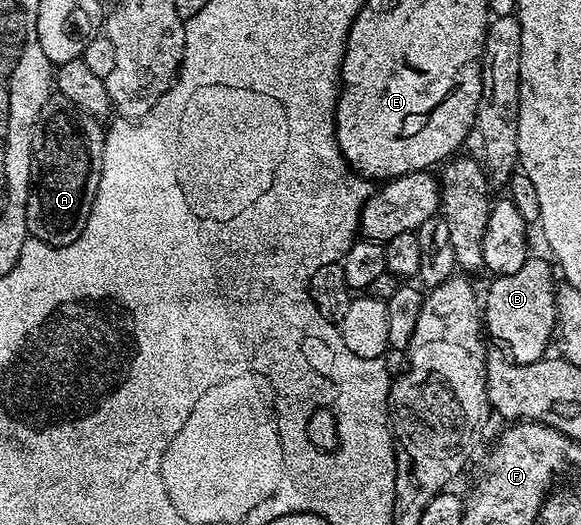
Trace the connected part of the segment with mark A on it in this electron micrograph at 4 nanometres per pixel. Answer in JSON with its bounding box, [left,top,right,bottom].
[25,94,105,247]

